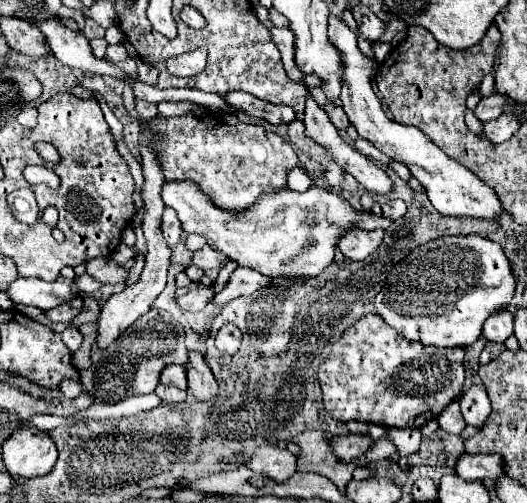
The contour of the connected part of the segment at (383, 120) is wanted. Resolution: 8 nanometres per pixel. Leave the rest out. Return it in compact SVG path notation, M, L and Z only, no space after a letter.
M330 17L328 27L328 39L338 49L344 65L342 73L342 87L340 87L340 101L342 109L346 111L350 123L356 127L358 135L374 143L382 153L390 155L392 159L404 163L410 173L424 185L430 203L440 211L442 215L450 217L470 217L470 219L482 219L482 221L494 221L498 223L502 215L502 205L498 203L498 195L494 189L490 189L484 181L478 181L474 173L466 167L462 167L458 161L450 159L446 153L442 153L426 135L422 135L416 127L406 127L396 121L390 121L378 97L372 91L372 77L378 71L378 61L370 59L358 49L356 35L346 27L342 19Z

